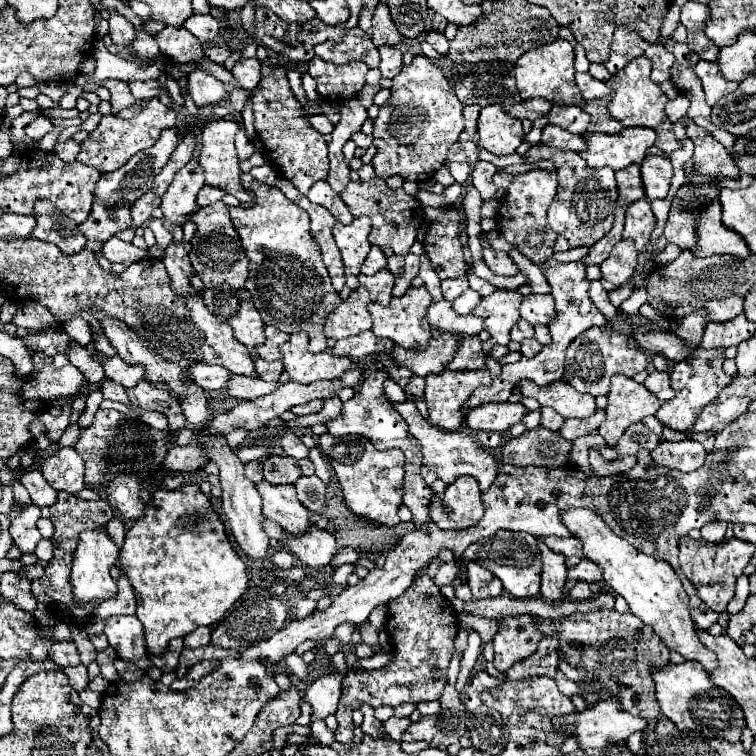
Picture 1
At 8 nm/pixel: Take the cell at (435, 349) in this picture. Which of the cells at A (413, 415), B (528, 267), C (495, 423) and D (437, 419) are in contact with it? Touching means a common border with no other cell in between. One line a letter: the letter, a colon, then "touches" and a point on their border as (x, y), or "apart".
A: apart
B: apart
C: apart
D: touches (435, 374)

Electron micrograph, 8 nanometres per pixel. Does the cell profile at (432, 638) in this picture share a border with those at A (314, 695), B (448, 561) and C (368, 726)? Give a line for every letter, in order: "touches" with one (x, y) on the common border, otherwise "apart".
A: touches (340, 693)
B: touches (435, 573)
C: touches (367, 704)

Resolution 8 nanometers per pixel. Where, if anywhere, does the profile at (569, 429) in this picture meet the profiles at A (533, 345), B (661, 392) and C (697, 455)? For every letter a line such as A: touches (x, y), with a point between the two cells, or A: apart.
A: apart
B: apart
C: apart

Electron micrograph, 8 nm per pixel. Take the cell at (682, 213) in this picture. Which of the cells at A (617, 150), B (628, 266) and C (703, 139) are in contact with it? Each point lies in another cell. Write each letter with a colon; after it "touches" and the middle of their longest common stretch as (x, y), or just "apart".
A: apart
B: apart
C: touches (708, 178)

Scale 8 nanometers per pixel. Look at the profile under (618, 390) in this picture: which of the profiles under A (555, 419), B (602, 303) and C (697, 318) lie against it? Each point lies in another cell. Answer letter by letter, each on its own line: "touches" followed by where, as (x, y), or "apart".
A: apart
B: apart
C: apart

